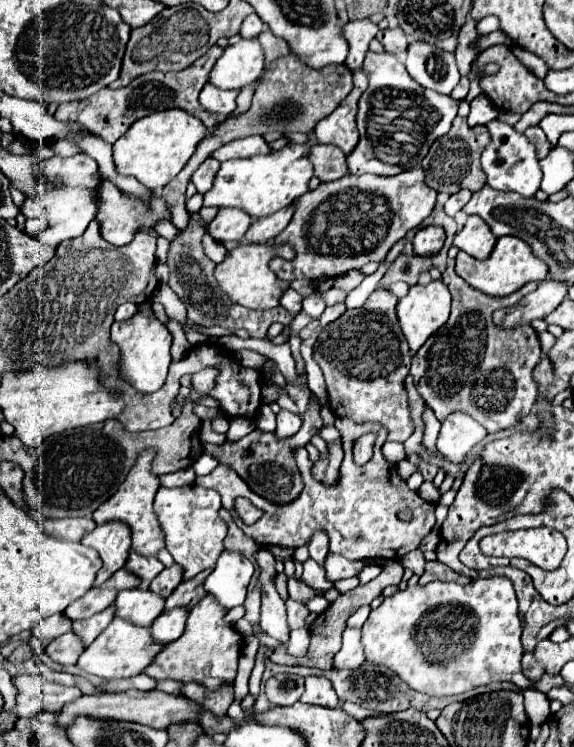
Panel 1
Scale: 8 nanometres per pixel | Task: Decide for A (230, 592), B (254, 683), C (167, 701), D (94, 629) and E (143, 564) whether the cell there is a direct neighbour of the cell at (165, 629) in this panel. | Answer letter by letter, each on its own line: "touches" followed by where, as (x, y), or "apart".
A: apart
B: apart
C: apart
D: apart
E: apart

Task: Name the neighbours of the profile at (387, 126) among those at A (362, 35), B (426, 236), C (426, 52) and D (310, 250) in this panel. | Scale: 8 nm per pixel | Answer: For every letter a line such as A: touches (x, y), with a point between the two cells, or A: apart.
A: touches (364, 58)
B: apart
C: touches (420, 84)
D: touches (384, 176)

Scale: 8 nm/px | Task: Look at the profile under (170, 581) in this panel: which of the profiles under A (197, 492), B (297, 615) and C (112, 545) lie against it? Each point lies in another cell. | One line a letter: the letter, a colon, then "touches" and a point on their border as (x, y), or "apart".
A: touches (182, 568)
B: apart
C: apart

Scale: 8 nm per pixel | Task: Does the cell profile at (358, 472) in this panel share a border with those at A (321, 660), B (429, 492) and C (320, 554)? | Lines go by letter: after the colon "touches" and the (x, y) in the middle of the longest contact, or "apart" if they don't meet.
A: touches (389, 559)
B: touches (425, 500)
C: touches (327, 536)

